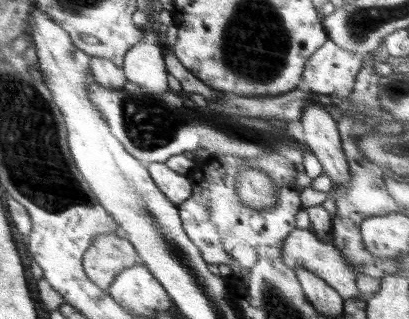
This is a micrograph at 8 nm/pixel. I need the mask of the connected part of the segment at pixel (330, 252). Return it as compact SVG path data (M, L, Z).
M297 227L284 240L282 259L291 269L302 266L311 272L317 273L323 280L326 280L327 284L332 285L345 301L347 299L362 298L356 285L357 277L362 272L358 272L358 269L350 264L345 253L331 241L331 238L323 240L311 229Z

